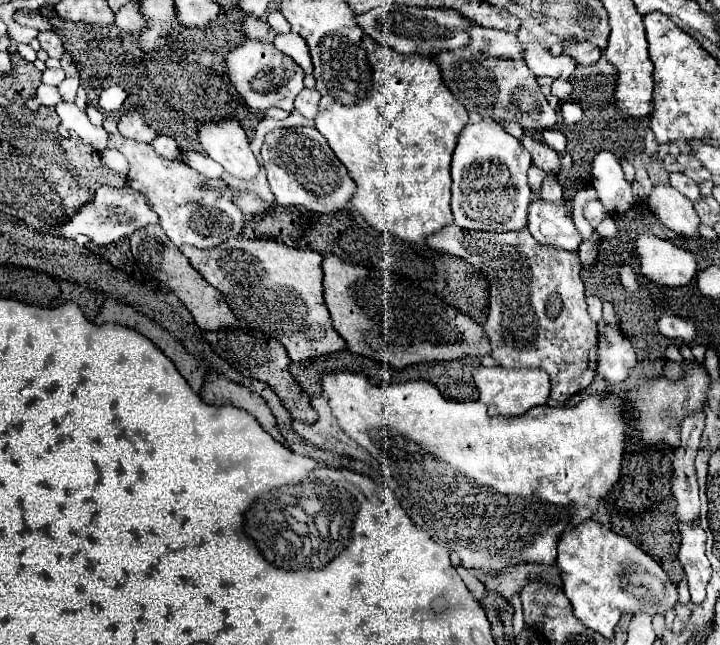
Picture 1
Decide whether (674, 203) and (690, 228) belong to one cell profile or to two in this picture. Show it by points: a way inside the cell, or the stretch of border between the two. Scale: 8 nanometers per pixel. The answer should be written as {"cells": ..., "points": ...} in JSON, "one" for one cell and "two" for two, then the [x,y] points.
{"cells":"one","points":[[678,216]]}

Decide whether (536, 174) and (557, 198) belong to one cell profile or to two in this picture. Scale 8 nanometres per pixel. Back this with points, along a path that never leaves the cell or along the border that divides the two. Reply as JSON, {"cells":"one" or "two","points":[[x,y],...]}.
{"cells":"two","points":[[539,197],[542,190],[543,182],[545,181],[545,178],[548,175]]}

